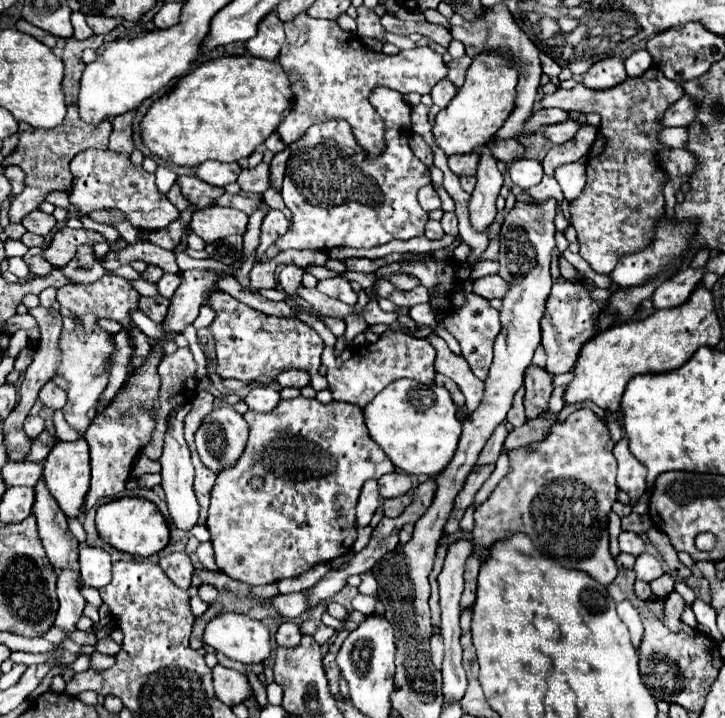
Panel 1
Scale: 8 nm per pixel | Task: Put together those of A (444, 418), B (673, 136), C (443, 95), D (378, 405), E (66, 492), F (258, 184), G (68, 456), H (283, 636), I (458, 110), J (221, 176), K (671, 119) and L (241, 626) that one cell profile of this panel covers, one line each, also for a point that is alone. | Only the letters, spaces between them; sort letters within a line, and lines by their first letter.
A D
B
C
E G
F
H
I
J
K
L

